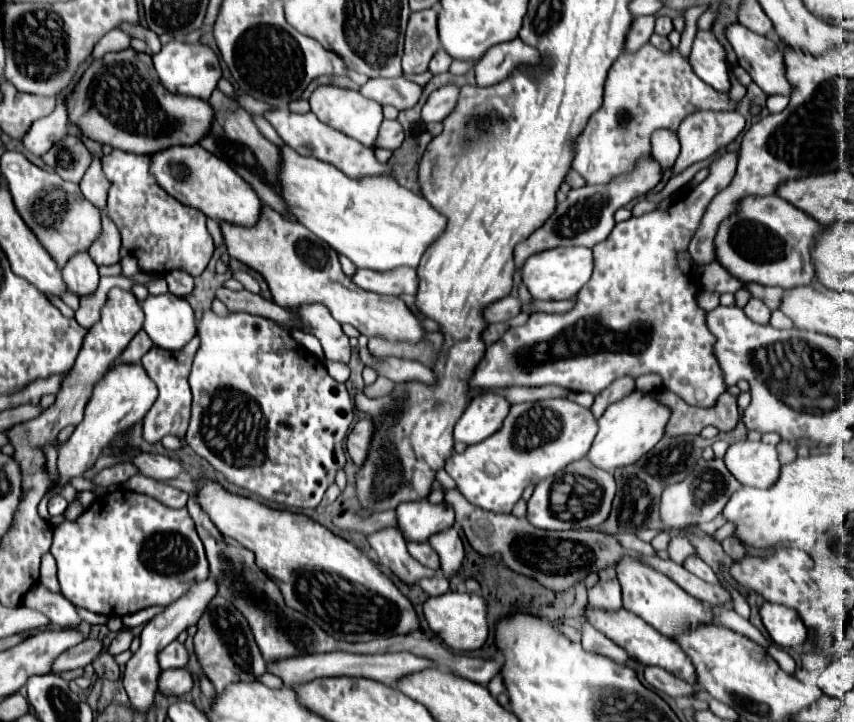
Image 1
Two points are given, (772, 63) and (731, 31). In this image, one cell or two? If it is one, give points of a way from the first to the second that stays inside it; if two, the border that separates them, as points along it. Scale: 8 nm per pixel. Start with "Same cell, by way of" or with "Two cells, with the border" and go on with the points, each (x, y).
Same cell, by way of (752, 53)

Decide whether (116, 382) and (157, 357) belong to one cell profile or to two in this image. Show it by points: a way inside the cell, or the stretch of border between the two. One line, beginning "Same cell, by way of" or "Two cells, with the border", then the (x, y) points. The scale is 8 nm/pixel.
Two cells, with the border (139, 363), (158, 389), (158, 397), (142, 421)

